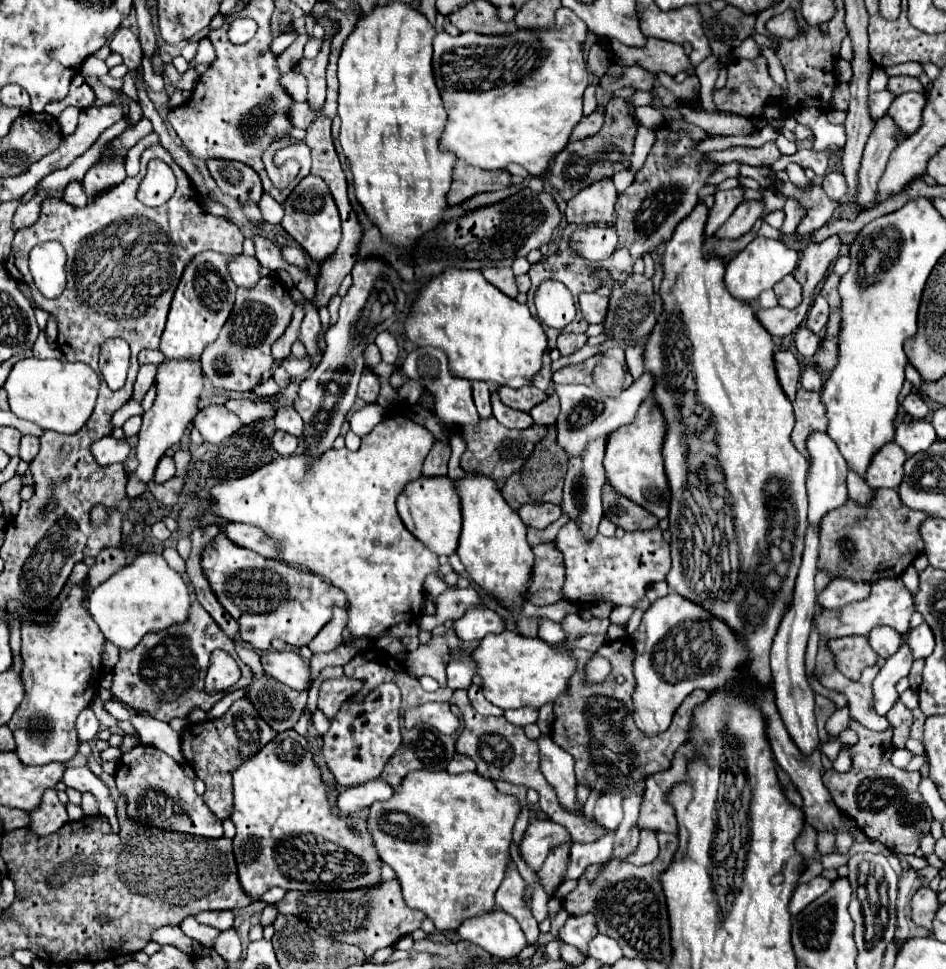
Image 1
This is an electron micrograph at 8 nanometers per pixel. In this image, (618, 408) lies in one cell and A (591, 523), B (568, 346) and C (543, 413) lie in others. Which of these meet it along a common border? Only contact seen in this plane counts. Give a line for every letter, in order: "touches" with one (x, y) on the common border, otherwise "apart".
A: touches (587, 446)
B: apart
C: touches (559, 405)

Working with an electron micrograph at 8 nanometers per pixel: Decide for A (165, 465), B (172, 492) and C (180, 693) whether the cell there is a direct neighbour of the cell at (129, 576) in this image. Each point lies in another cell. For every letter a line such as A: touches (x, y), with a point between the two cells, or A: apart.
A: apart
B: apart
C: touches (160, 629)

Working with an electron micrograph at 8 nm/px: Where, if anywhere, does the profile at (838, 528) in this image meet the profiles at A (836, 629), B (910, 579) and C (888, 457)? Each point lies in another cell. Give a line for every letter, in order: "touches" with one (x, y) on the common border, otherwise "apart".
A: touches (886, 578)
B: touches (905, 570)
C: touches (885, 487)

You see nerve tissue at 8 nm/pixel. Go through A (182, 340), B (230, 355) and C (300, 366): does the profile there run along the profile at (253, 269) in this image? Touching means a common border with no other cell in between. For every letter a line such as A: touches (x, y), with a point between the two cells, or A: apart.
A: touches (231, 274)
B: touches (253, 286)
C: apart

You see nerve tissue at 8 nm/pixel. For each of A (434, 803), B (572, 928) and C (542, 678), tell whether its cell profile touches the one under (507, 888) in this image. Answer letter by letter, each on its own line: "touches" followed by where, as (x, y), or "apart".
A: touches (500, 883)
B: apart
C: apart

